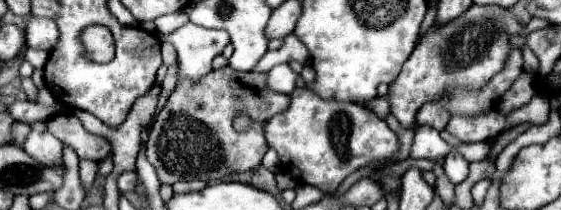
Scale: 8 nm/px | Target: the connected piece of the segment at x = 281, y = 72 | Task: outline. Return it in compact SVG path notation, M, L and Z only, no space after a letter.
M280 64L274 68L272 78L268 78L268 86L282 94L290 94L296 88L296 78L298 74L288 64Z

